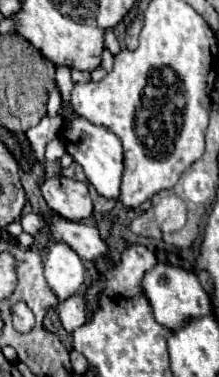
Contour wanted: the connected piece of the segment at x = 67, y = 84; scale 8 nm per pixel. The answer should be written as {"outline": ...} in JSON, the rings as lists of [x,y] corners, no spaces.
{"outline":[[[66,65],[56,67],[56,85],[58,85],[60,93],[62,93],[62,99],[68,103],[70,101],[70,91],[72,91],[74,83],[70,79],[70,69]]]}

